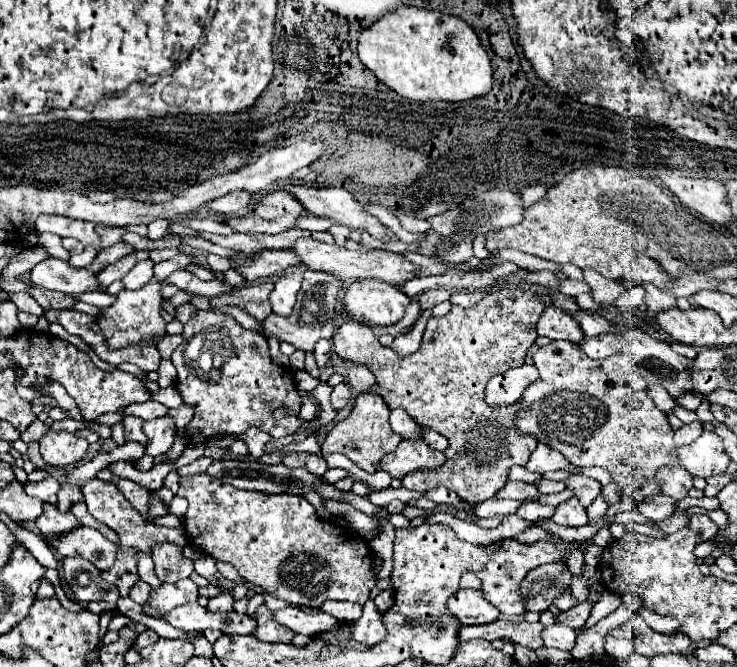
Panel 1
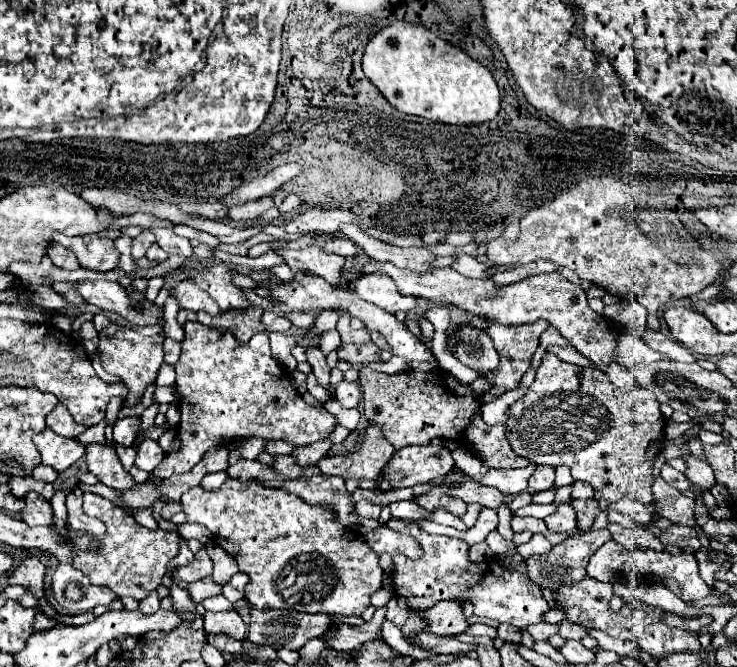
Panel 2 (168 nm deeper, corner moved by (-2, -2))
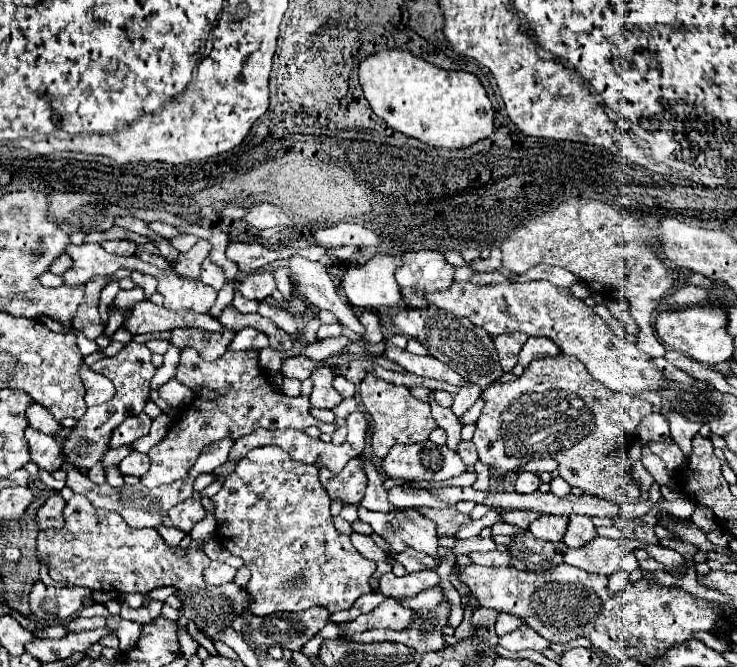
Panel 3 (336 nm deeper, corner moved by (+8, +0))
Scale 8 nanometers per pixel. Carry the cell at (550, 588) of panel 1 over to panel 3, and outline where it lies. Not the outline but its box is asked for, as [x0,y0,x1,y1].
[508,533,568,571]

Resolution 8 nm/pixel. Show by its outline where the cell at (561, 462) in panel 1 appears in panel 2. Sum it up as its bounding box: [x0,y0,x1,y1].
[528,465,554,493]

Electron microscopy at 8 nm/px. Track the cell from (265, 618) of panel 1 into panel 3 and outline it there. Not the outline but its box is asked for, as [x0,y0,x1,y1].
[246,607,330,651]

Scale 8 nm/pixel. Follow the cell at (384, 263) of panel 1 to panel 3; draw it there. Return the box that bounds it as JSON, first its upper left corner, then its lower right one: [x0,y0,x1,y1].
[416,281,664,393]

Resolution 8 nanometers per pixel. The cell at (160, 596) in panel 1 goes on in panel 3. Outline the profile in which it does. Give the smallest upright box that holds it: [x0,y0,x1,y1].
[204,561,236,585]

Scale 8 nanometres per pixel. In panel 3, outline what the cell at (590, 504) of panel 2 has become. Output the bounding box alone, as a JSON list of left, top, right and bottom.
[564,515,596,549]

